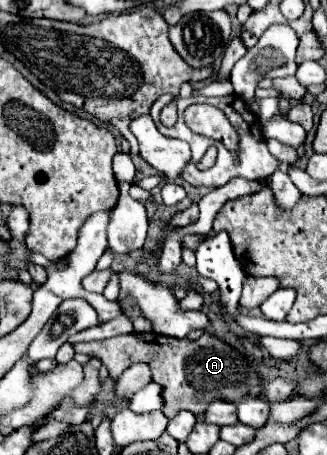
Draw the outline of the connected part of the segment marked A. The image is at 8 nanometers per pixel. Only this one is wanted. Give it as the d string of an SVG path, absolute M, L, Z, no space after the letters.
M156 332L146 334L126 334L124 338L112 340L98 340L98 342L84 342L74 344L76 352L94 354L102 360L102 364L112 372L120 374L134 362L146 362L152 370L152 380L164 386L164 400L166 408L162 410L168 418L172 418L178 410L190 410L194 414L204 414L212 400L228 400L240 402L252 386L260 384L260 376L254 372L252 362L236 352L226 342L204 334L196 342L186 338L176 340L170 336L162 336Z

